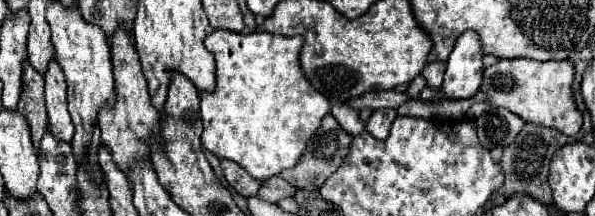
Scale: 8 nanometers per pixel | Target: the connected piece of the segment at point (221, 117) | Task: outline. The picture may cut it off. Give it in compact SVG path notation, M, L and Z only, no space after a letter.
M211 31L205 37L205 49L215 57L217 87L213 93L201 93L201 119L203 147L215 153L219 159L229 159L241 165L251 177L267 181L279 175L283 169L295 167L303 157L309 137L319 129L321 119L331 111L331 103L325 95L317 93L303 75L299 63L299 51L303 37L283 37L269 31L253 31L249 35L233 31Z

